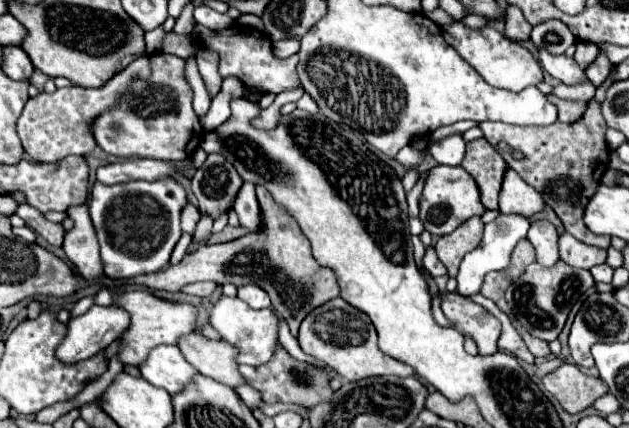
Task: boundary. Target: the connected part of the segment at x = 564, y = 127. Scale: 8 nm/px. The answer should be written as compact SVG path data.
M597 100L587 102L585 114L571 124L555 122L551 126L511 126L503 122L481 122L479 128L483 130L483 138L497 148L499 142L507 142L511 148L521 150L525 154L523 162L509 162L509 166L539 194L543 196L545 204L549 204L555 214L561 218L565 230L573 234L577 240L609 248L609 236L593 234L583 222L583 210L595 190L601 184L601 176L609 168L609 146L605 140L607 124L601 116L601 104Z

